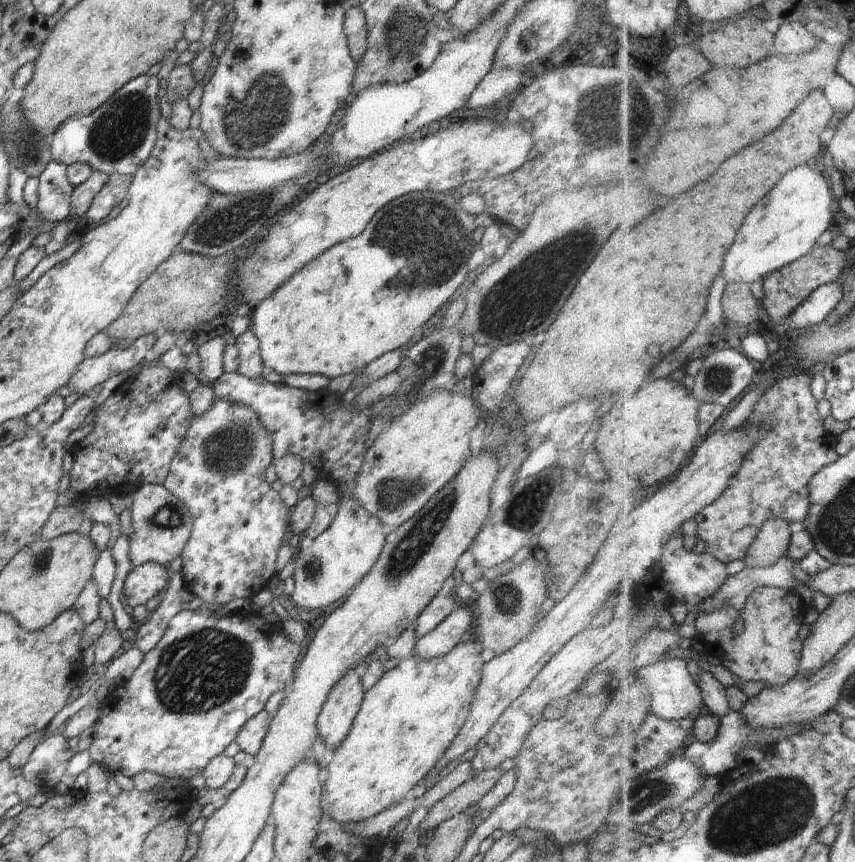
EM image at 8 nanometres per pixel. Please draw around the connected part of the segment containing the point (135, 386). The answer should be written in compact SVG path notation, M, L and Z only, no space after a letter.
M148 358L148 362L141 367L138 367L133 374L133 377L127 378L118 386L117 390L114 390L112 396L105 400L105 402L96 409L96 415L93 418L94 424L92 431L85 436L81 441L78 441L73 445L73 469L70 471L70 485L66 492L66 496L72 500L88 500L93 496L100 496L111 498L114 494L116 495L127 495L132 494L135 490L138 490L144 483L157 483L162 484L166 475L172 458L178 452L181 442L186 436L187 430L189 429L192 419L195 417L191 404L189 401L188 394L186 394L178 385L178 375L172 372L167 367L164 367L159 361L159 358Z

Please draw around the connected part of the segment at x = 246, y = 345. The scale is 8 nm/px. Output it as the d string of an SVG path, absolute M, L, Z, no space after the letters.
M246 329L235 342L239 354L238 372L248 378L256 378L264 370L259 340L253 330Z

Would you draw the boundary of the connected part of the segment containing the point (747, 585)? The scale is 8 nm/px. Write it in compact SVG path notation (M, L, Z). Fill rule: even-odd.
M786 555L771 567L746 566L737 575L729 577L711 599L696 608L698 615L720 611L725 605L734 606L742 612L751 594L762 587L785 588L796 592L799 581L792 576L794 565L799 566L799 563Z

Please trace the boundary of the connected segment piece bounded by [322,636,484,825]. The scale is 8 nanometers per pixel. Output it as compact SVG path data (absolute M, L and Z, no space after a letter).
M468 636L465 637L461 643L454 646L449 653L429 658L428 660L420 658L417 654L412 654L410 657L402 659L394 669L385 672L377 684L364 693L360 710L348 731L347 737L334 751L332 761L326 767L322 781L324 792L322 798L324 802L324 815L328 814L332 820L342 822L343 825L346 823L362 824L363 820L372 818L404 800L404 796L406 796L416 784L420 784L420 782L436 768L437 763L443 757L446 749L452 744L459 730L464 726L470 712L471 702L474 700L475 694L477 693L477 686L480 684L482 678L483 664L484 662L480 656L480 647L477 641L472 636Z

